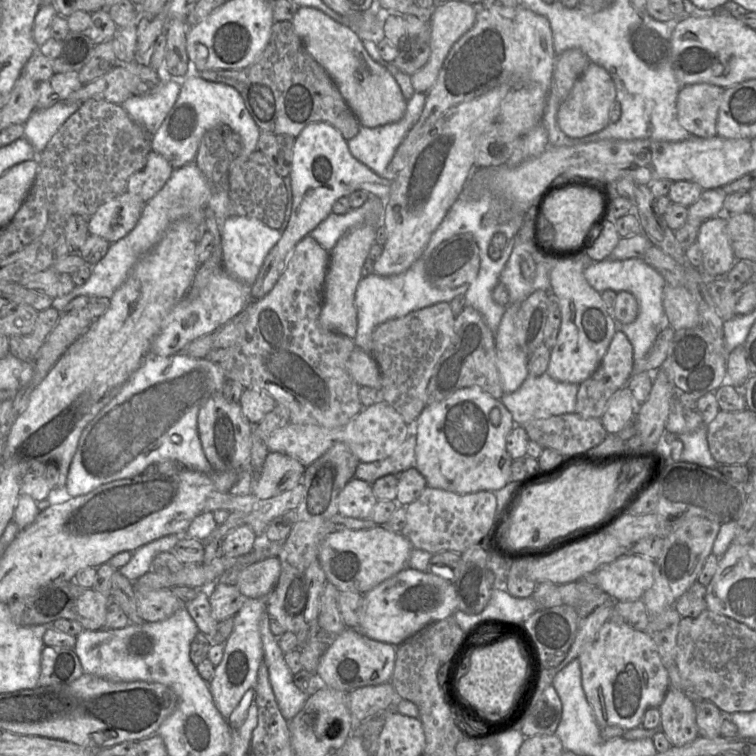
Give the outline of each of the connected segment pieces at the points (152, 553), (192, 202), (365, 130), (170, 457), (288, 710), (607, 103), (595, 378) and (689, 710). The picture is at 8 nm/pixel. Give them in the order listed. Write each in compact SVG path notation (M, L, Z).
M171 534L153 540L136 549L130 561L119 568L120 573L131 581L151 571L154 557L161 552L171 551L179 541L180 535Z
M195 162L174 169L163 188L145 204L141 218L135 228L124 238L110 244L107 254L91 267L91 275L86 283L75 286L71 292L63 296L54 298L52 308L63 314L67 305L79 296L111 299L127 280L138 260L160 242L164 232L173 221L184 216L191 216L191 218L194 218L195 223L203 224L203 208L205 206L209 206L213 211L219 229L222 228L224 221L229 217L237 215L229 196L229 189L228 191L214 193Z
M415 92L407 100L405 114L399 121L375 128L361 126L358 134L347 141L351 154L386 179L385 172L396 150L420 118L425 103L426 93Z
M179 353L169 357L148 356L143 364L133 373L130 379L122 387L119 393L106 406L104 406L96 415L96 417L84 428L80 436L76 452L72 459L66 481L66 489L69 495L71 497L76 497L87 494L103 484L138 475L150 465L159 463L161 461L175 461L187 468L209 475L214 475L216 471L213 469L210 462L206 458L199 438L197 418L200 407L209 397L216 394L222 394L222 389L226 380L227 378L220 367L220 364L213 363L205 358L193 358L189 355L186 355L185 353Z
M264 613L260 621L263 661L267 666L280 712L289 721L301 711L309 696L294 684L293 673L285 662L284 652L278 645L278 637L270 631L269 623L270 617Z
M590 62L560 105L557 113L558 126L571 138L583 138L597 133L610 123L610 110L615 101L616 85L612 76L604 67Z
M616 331L606 354L596 371L579 384L575 413L583 418L598 418L603 416L610 397L619 389L627 385L633 375L633 348L627 336Z
M669 688L662 704L660 730L671 746L684 746L698 736L695 702L683 691Z

